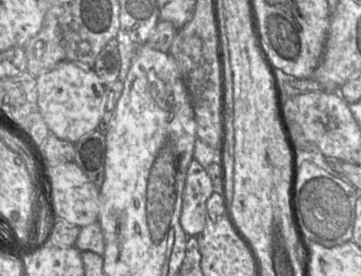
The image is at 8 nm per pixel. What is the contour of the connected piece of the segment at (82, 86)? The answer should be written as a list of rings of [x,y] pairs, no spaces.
[[[61,61],[36,80],[39,112],[51,134],[75,144],[82,136],[97,129],[105,110],[106,87],[93,68]]]

